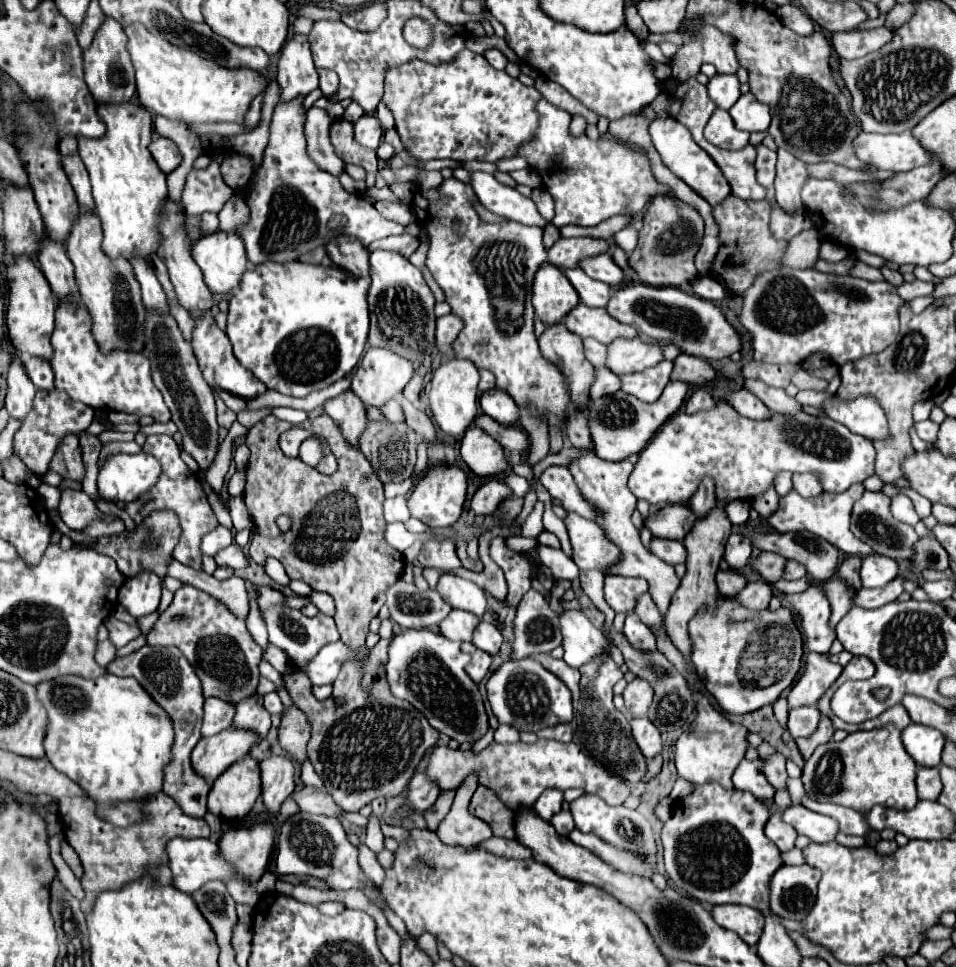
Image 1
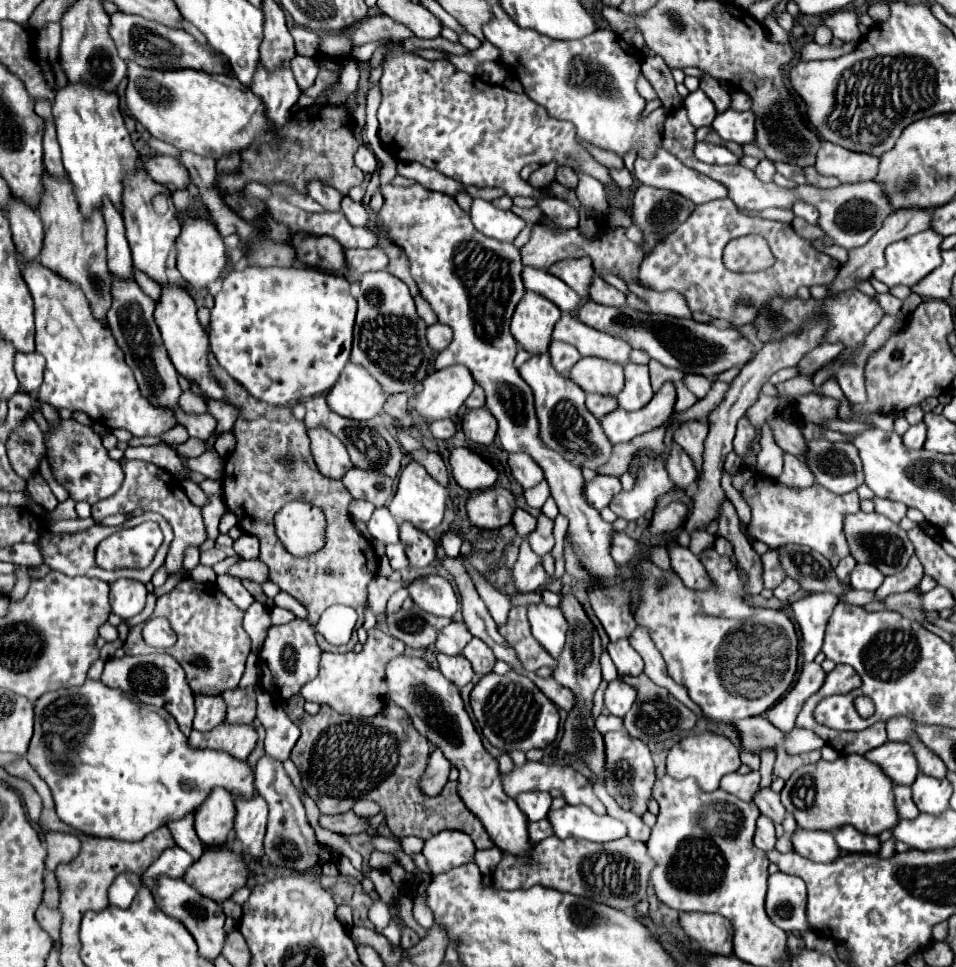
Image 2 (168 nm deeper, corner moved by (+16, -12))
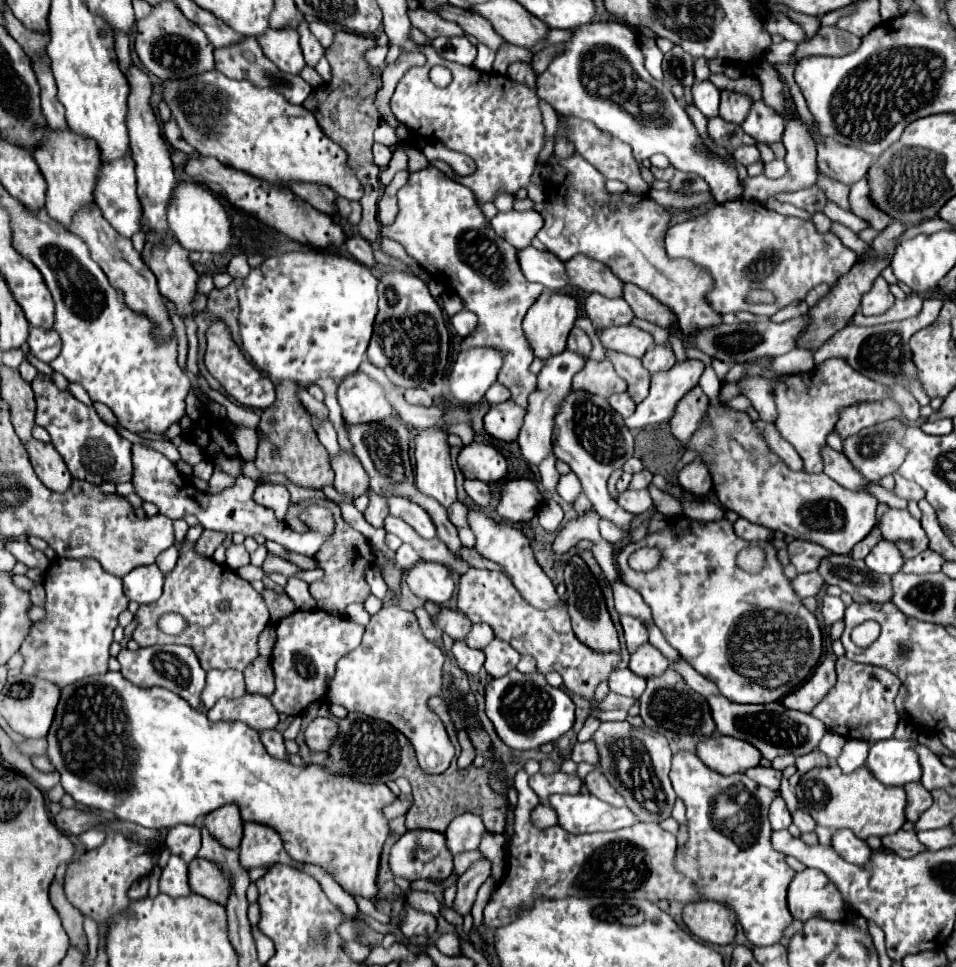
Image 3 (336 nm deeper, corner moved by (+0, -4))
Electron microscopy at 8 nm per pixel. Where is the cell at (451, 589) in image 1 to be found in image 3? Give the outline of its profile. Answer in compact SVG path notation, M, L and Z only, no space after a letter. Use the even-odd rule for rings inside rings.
M418 562L408 570L406 582L418 598L430 600L434 604L446 604L456 590L452 572L438 562Z

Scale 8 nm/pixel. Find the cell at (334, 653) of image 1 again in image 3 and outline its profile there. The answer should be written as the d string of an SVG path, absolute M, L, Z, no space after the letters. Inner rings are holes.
M384 606L376 616L370 618L362 644L338 660L336 674L330 682L326 698L332 704L344 706L348 712L362 712L372 718L388 720L412 742L420 768L428 774L440 774L450 766L450 760L454 758L454 746L448 740L442 720L432 710L428 710L426 702L430 696L440 696L444 692L440 678L442 664L444 664L442 650L424 638L414 612L406 612L400 606Z

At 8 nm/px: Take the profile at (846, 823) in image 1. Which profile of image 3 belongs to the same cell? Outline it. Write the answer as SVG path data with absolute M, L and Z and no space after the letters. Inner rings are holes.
M898 830L894 834L888 834L888 836L882 836L882 846L896 852L898 856L914 856L916 852L922 852L926 850L924 844L918 842L916 838L916 832L906 832L906 830Z

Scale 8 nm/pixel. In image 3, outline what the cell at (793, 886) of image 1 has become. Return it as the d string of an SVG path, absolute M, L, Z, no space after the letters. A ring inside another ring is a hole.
M804 868L796 872L788 886L788 908L796 920L808 922L812 918L842 920L844 902L820 870Z

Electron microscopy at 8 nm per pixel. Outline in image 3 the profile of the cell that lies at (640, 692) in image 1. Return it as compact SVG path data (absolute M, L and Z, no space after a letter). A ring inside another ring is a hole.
M624 668L624 670L614 670L614 672L610 674L608 684L610 684L610 690L612 690L612 692L638 700L638 698L642 696L644 688L646 688L646 678L636 676L636 674L632 674L628 668Z

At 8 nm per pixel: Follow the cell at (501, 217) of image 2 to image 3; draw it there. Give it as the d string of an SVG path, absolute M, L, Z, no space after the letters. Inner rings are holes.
M508 210L498 212L490 220L490 224L498 236L504 236L504 240L516 244L516 248L526 248L530 246L536 232L542 228L542 216L536 210Z

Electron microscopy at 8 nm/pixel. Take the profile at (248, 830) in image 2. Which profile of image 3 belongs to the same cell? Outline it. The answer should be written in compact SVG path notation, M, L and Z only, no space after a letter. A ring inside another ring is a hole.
M244 822L244 838L240 844L240 862L244 868L270 866L276 862L294 866L296 862L286 854L280 834L260 822Z

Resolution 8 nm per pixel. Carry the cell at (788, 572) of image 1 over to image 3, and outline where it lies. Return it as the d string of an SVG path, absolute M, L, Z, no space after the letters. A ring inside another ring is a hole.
M808 572L808 574L798 574L792 580L792 588L800 598L806 596L816 596L824 588L824 580L818 572Z

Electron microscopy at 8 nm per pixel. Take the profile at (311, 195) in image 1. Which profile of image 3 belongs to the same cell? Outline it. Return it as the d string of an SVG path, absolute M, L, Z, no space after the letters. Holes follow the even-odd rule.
M268 30L268 36L258 40L264 56L274 62L282 72L300 74L304 64L302 50L298 44L298 32L272 32Z

